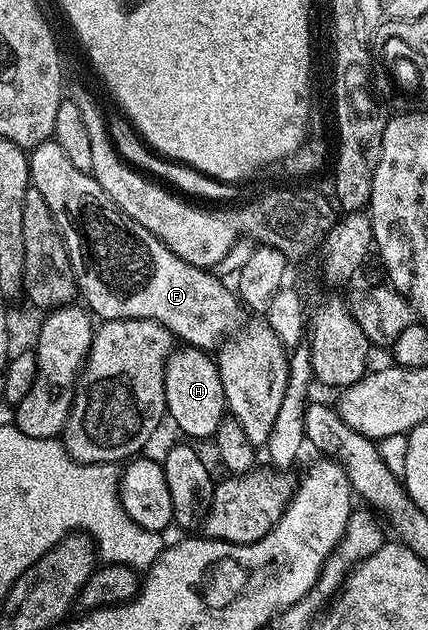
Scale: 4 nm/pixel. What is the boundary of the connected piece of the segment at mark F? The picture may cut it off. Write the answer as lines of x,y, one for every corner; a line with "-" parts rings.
48,140
30,151
31,184
45,196
49,212
53,212
65,248
71,252
71,267
75,270
75,285
86,309
99,320
144,318
159,322
171,331
180,343
195,346
198,350
218,351
233,328
240,325
241,303
236,291
231,290
210,269
194,266
176,256
153,232
141,228
131,218
125,218
105,196
101,184
85,170
73,168
69,156
61,152
54,140

